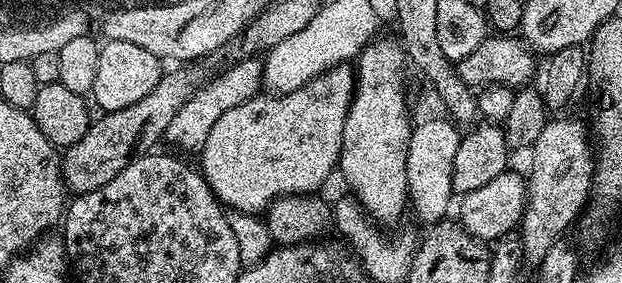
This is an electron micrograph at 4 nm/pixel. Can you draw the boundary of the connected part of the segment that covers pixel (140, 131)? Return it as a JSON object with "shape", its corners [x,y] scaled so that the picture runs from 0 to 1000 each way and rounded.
{"shape":[[[315,223],[285,226],[272,240],[277,244],[272,258],[268,247],[257,269],[248,322],[241,322],[235,350],[222,350],[222,364],[209,364],[209,378],[196,378],[196,392],[162,396],[161,417],[143,438],[135,484],[101,530],[105,657],[122,689],[158,675],[158,661],[170,661],[170,647],[177,647],[177,633],[183,633],[183,618],[190,618],[190,604],[201,597],[211,569],[246,537],[256,516],[251,509],[264,498],[264,466],[267,449],[273,449],[273,428],[322,314],[322,237]]]}

